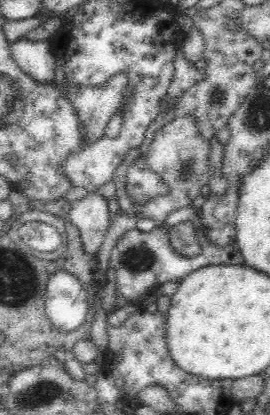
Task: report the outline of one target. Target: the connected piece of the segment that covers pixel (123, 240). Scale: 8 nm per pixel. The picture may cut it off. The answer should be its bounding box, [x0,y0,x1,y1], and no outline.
[109,220,244,300]

